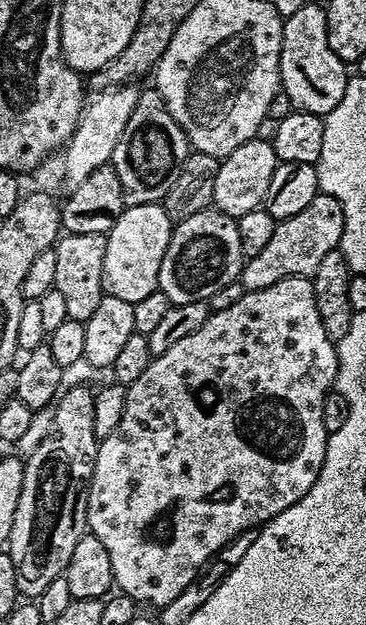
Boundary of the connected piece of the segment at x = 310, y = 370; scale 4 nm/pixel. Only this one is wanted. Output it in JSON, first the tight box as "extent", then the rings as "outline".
{"extent":[86,277,338,607],"outline":[[[289,277],[280,279],[280,283],[272,283],[272,287],[246,291],[232,307],[211,312],[204,327],[199,327],[197,331],[192,331],[192,335],[180,339],[180,343],[168,347],[164,355],[153,358],[148,371],[144,371],[144,375],[140,375],[140,379],[127,388],[120,427],[116,427],[116,431],[112,431],[112,435],[99,444],[86,500],[86,524],[89,532],[94,533],[104,547],[108,547],[115,586],[139,603],[151,601],[155,607],[172,603],[180,591],[194,584],[203,572],[202,564],[209,557],[216,556],[229,541],[236,540],[249,529],[257,530],[280,515],[280,511],[293,509],[296,502],[302,501],[304,495],[310,493],[312,483],[316,483],[324,463],[328,436],[324,425],[324,401],[326,394],[335,388],[337,376],[338,350],[324,329],[314,294],[314,282],[309,277]]]}

